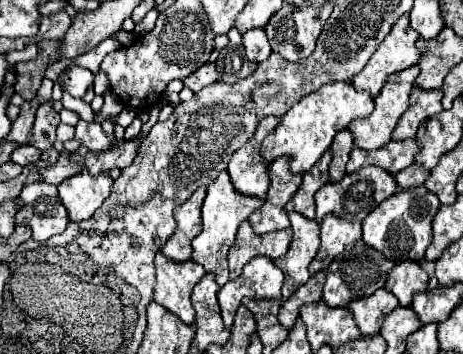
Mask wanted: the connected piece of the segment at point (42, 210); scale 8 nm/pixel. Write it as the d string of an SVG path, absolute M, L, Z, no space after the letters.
M38 197L34 203L18 209L16 225L30 227L34 241L46 241L66 229L68 213L58 197Z

